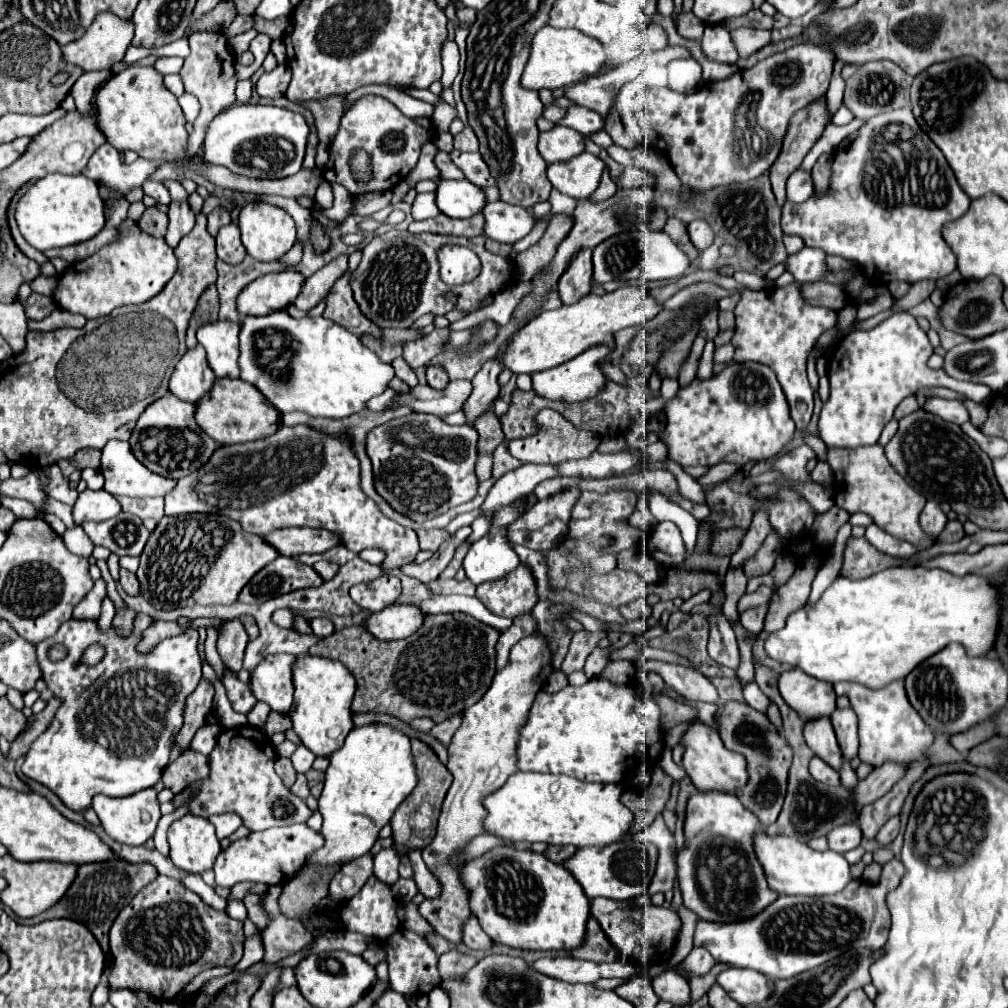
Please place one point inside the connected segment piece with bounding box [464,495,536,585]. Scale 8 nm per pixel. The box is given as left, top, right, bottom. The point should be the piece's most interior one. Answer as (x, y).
(490, 559)

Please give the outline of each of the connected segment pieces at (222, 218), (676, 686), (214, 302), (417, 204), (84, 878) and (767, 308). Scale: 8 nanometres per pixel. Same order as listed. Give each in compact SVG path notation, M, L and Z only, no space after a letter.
M216 209L216 211L212 211L212 213L208 215L208 233L214 237L214 235L218 233L218 229L220 229L222 225L226 225L226 223L230 223L230 211L226 211L226 209Z
M646 661L644 667L646 671L658 673L668 687L678 691L688 701L704 701L704 703L718 701L718 691L712 685L712 681L694 669L682 665L670 665L664 661Z
M212 285L212 289L208 289L208 293L204 293L200 297L200 303L196 307L196 313L190 321L190 327L188 327L188 335L186 335L186 343L190 347L198 345L198 339L196 339L196 331L206 325L206 323L212 323L212 321L218 321L218 309L220 309L220 301L218 301L218 291L216 287Z
M418 193L416 201L412 203L412 215L418 221L438 217L440 209L436 205L436 193Z
M108 861L108 863L100 863L100 865L80 865L76 879L72 881L66 895L56 905L42 911L38 917L30 917L30 919L18 917L18 921L40 923L40 921L46 921L46 919L60 919L60 917L78 921L92 931L92 935L98 939L100 947L108 953L110 951L108 933L110 933L110 927L112 927L116 915L132 901L132 897L138 891L142 891L156 877L158 877L156 869L148 863L134 865L134 863L128 863L128 861Z
M698 282L680 289L674 297L666 299L662 303L662 309L679 310L688 302L695 300L699 305L697 311L702 315L706 313L704 307L708 306L710 302L718 301L722 297L738 295L738 303L734 309L736 333L732 337L732 345L736 349L734 361L738 361L738 363L758 361L758 363L764 363L774 369L774 373L784 389L784 395L788 399L790 415L796 423L796 431L804 433L804 441L806 441L806 445L810 445L816 451L818 461L826 461L824 441L816 435L806 433L806 427L810 423L814 408L814 391L806 377L806 357L819 337L836 325L836 311L810 307L808 303L802 301L798 287L800 287L800 283L790 283L788 287L772 287L770 291L750 291L750 289L728 291L712 282Z

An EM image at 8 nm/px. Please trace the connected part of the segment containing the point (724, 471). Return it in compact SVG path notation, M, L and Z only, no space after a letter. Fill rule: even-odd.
M722 461L722 463L718 463L718 465L710 467L710 471L708 471L704 477L700 477L698 481L700 481L700 485L702 485L702 487L706 487L706 485L720 483L720 481L728 481L728 479L730 479L730 477L734 477L736 473L738 473L736 463Z

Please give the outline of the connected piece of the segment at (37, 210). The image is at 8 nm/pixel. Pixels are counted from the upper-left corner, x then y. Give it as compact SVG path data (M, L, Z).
M52 173L36 181L16 207L16 221L24 239L40 251L88 241L104 227L104 199L98 185L84 175Z

